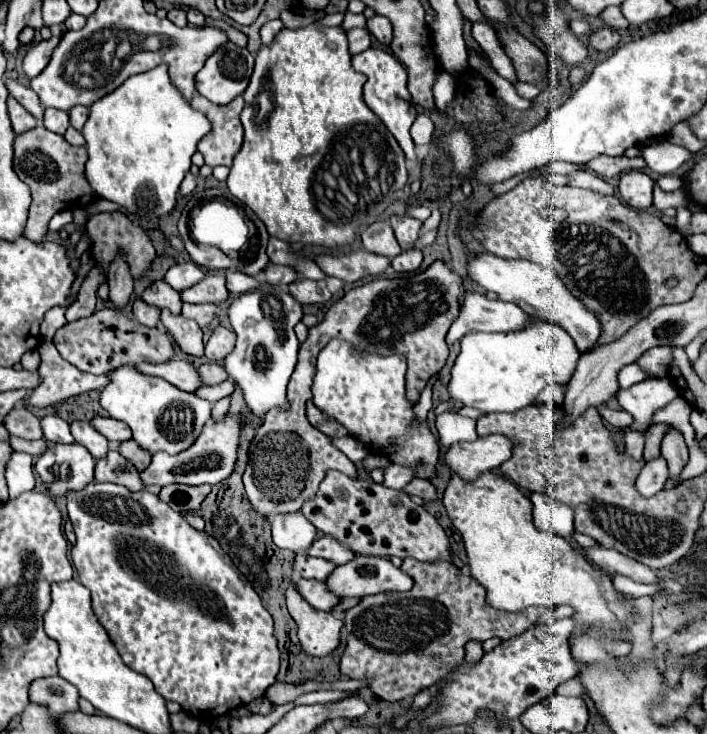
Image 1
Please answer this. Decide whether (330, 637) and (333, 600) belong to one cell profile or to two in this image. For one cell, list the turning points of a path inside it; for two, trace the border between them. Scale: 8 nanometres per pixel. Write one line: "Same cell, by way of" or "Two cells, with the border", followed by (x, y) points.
Two cells, with the border (296, 579), (298, 591), (308, 600), (308, 603), (310, 603), (310, 605), (313, 605), (316, 609), (319, 609), (320, 611), (332, 612)

